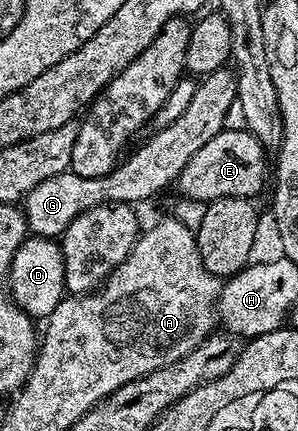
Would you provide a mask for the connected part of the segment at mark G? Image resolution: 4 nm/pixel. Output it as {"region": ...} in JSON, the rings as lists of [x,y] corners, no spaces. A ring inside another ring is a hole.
{"region":[[[224,67],[206,74],[200,80],[203,82],[192,91],[191,98],[188,99],[187,106],[180,111],[179,117],[173,118],[164,129],[157,130],[128,161],[126,158],[116,165],[113,172],[106,173],[103,177],[82,177],[68,171],[61,175],[53,175],[53,179],[45,179],[45,183],[39,183],[37,187],[33,187],[33,191],[29,191],[21,202],[23,216],[27,218],[28,230],[36,237],[59,239],[69,227],[69,223],[73,223],[73,219],[77,219],[77,215],[81,215],[86,209],[92,209],[109,201],[128,203],[147,201],[150,197],[157,196],[170,181],[171,184],[176,182],[185,163],[189,163],[189,159],[193,159],[193,155],[197,155],[197,151],[201,151],[201,147],[205,147],[205,143],[209,143],[209,139],[213,139],[213,135],[217,135],[228,124],[227,116],[233,113],[237,105],[235,74],[236,70],[231,67]]]}

